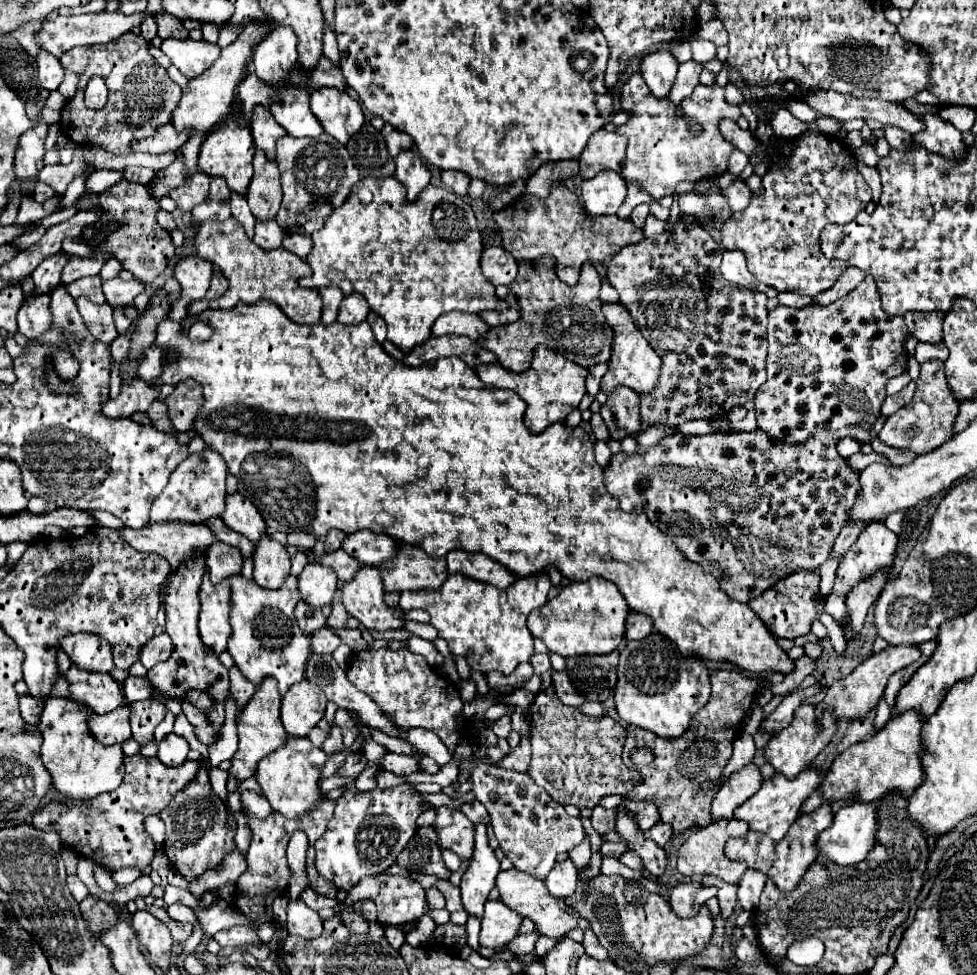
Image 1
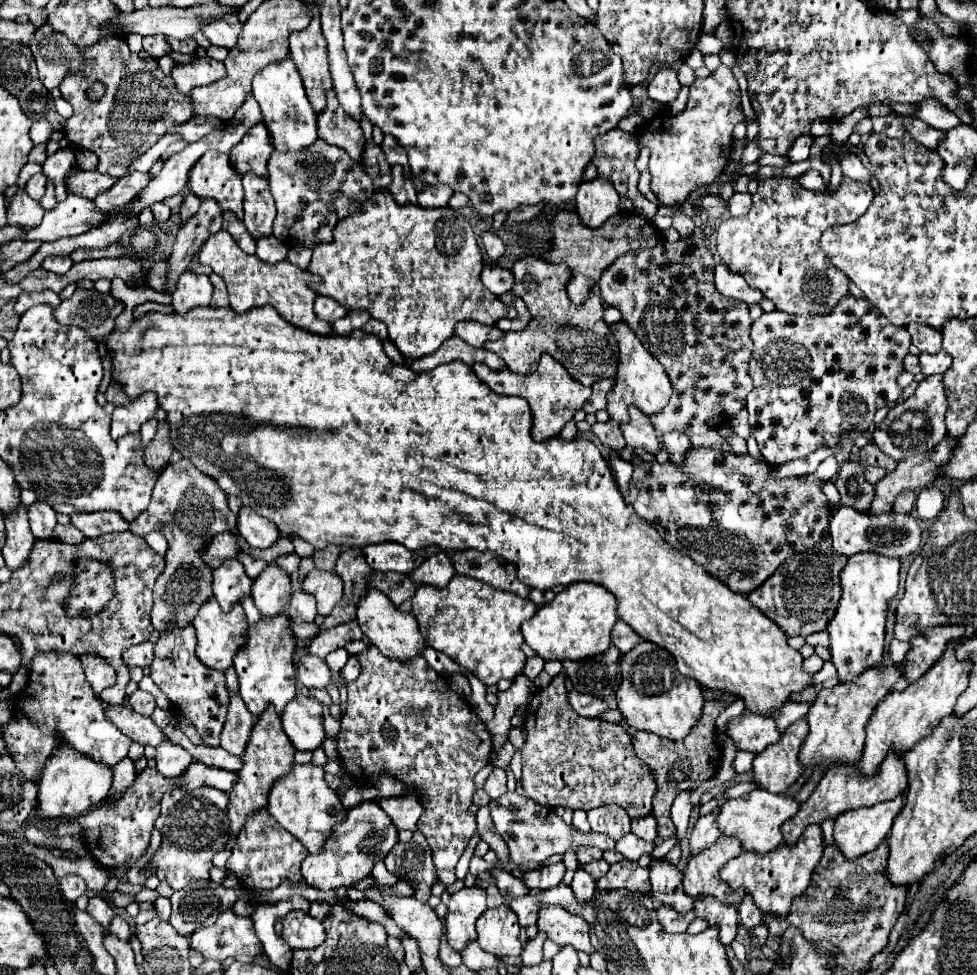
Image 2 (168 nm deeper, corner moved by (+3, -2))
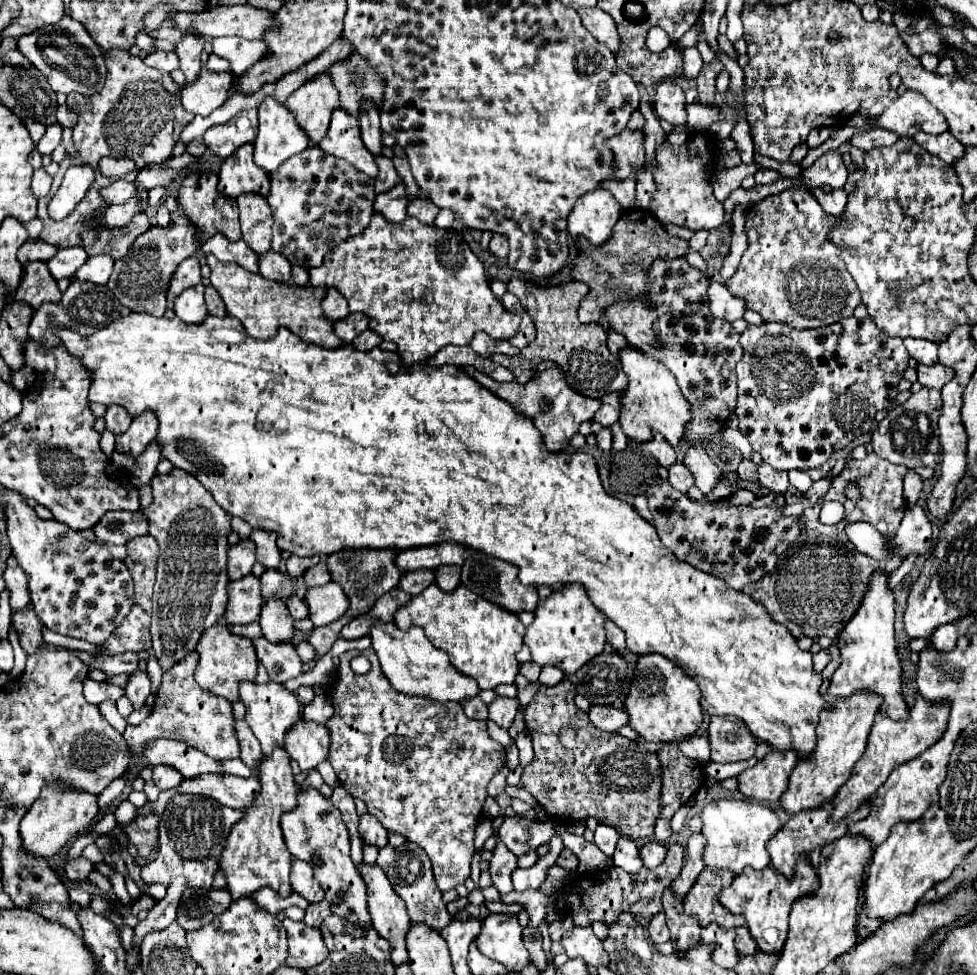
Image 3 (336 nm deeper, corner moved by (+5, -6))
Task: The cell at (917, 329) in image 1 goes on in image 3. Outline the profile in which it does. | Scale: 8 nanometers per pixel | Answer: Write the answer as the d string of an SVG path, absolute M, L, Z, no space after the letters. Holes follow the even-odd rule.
M906 338L904 346L908 354L918 364L936 364L938 362L938 344L930 340L918 340L918 338Z

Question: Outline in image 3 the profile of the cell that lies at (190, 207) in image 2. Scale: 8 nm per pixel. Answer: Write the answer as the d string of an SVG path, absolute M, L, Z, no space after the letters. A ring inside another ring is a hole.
M176 216L164 230L148 230L146 234L138 236L130 246L130 252L114 264L108 288L132 312L148 312L158 318L164 316L166 288L170 286L174 268L178 268L182 260L190 258L196 252L198 246L194 238L196 238L196 228L186 216Z

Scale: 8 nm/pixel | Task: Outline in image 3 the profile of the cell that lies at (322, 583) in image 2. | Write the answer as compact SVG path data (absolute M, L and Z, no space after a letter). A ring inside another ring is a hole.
M328 582L326 586L316 586L306 592L306 606L314 626L326 626L346 614L350 600L346 600L346 594L338 584Z

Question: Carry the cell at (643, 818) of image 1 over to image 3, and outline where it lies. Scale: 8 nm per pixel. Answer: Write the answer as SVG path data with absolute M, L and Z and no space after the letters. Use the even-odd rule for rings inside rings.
M646 842L642 848L640 848L640 858L642 858L642 862L644 862L644 866L646 868L650 868L650 870L654 870L654 868L658 868L660 864L662 864L662 860L666 858L666 846L664 844L660 844L660 842Z

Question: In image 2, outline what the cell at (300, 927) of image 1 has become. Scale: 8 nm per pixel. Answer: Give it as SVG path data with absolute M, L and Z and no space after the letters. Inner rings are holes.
M292 910L288 916L284 916L282 924L282 938L290 948L316 948L326 938L322 924L306 912Z

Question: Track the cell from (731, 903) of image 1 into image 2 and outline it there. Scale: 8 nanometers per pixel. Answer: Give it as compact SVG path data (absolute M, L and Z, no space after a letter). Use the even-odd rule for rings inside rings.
M700 896L700 900L694 900L694 910L696 916L718 926L722 944L730 944L734 940L738 928L738 910L734 906L728 906L712 896Z

